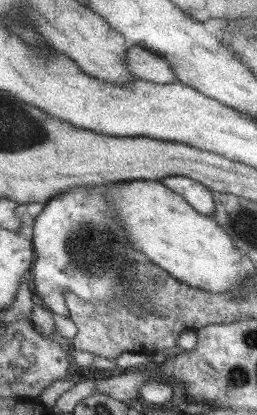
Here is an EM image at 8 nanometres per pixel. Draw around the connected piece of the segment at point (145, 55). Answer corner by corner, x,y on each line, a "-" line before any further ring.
131,44
127,52
128,70
136,75
137,80
152,81
155,83
173,83
178,81
177,74
173,66
161,54
151,51
146,47

